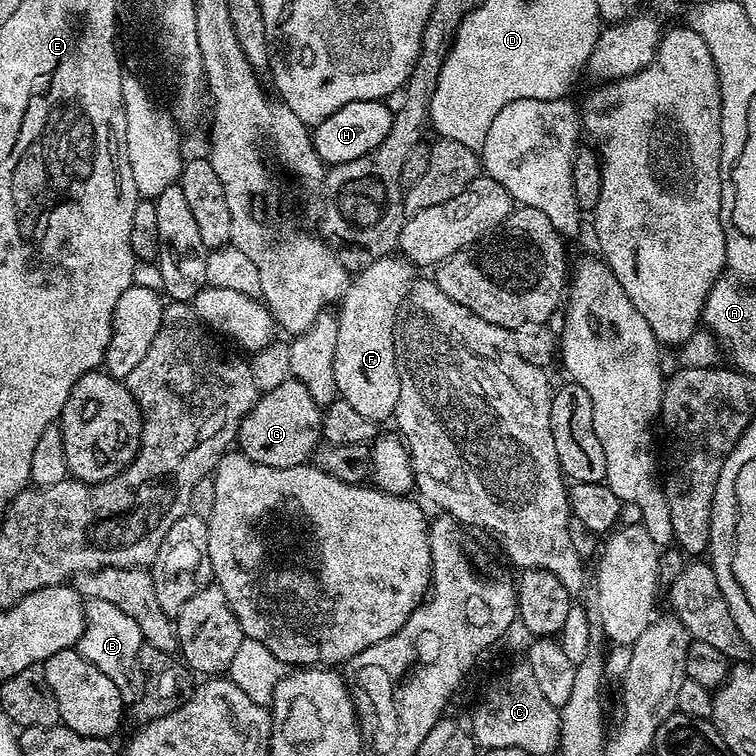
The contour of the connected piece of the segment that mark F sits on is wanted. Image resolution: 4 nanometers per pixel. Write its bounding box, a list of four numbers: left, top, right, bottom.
[334,254,414,422]

